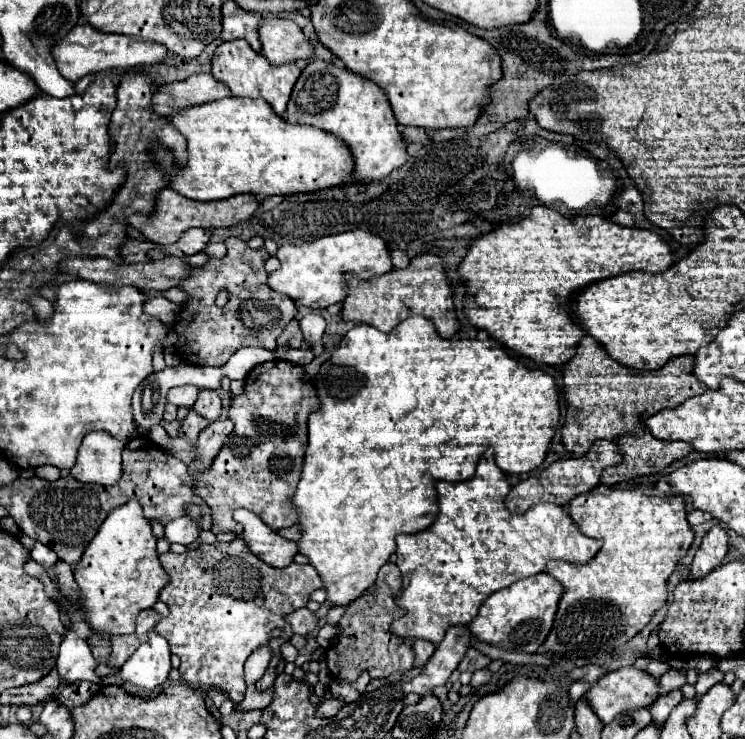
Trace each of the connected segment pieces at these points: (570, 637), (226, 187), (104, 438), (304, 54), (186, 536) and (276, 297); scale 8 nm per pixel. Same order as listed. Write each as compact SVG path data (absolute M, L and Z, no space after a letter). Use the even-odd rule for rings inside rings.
M600 489L582 493L570 501L570 517L578 523L578 529L584 535L604 541L604 547L596 553L594 559L586 563L548 563L546 573L558 579L566 591L560 599L556 621L544 647L560 657L580 659L580 629L586 629L586 633L590 633L584 635L586 653L588 659L594 659L594 655L602 657L604 653L618 651L636 633L640 633L650 623L654 613L666 603L668 577L674 573L678 561L690 549L694 531L690 531L690 525L686 521L684 497L648 497L639 489Z
M226 97L220 101L212 101L208 105L188 107L170 119L170 123L188 139L188 163L184 169L172 173L172 155L156 147L156 161L172 175L172 189L184 197L196 201L218 201L228 199L238 193L254 193L262 197L270 195L298 195L312 193L330 187L342 187L350 183L354 171L354 157L344 139L338 139L332 133L326 133L312 125L292 125L284 121L264 99L240 99Z
M94 431L84 437L78 461L70 473L84 483L116 485L122 477L122 449L124 443L118 439L112 439L104 431Z
M272 17L260 25L260 41L262 41L262 55L272 65L284 65L298 59L312 59L314 47L304 37L302 29L290 21Z
M190 503L182 517L166 525L166 539L170 543L180 543L180 545L190 545L192 541L196 541L200 535L200 515L202 515L202 509Z
M238 237L226 239L226 247L226 257L210 259L204 267L194 267L192 277L180 281L180 289L192 297L184 305L180 321L174 325L174 331L178 333L174 351L184 363L222 367L240 347L246 345L262 345L272 351L284 327L298 313L290 297L268 287L264 263L270 255L264 247L258 251L248 249L248 245ZM222 289L228 289L230 301L226 307L216 307L214 299Z

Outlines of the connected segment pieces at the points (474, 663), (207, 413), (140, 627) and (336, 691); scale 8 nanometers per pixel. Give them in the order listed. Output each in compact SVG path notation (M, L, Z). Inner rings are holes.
M470 647L470 649L466 651L466 657L462 659L462 663L458 665L458 671L470 671L470 673L474 673L474 671L478 671L478 669L488 667L490 661L492 661L490 657L486 657L484 653L476 651L474 647Z
M202 389L196 399L196 405L192 409L208 421L216 421L220 417L220 409L222 409L218 393L212 389Z
M144 609L136 619L136 635L140 641L148 641L148 633L162 617L154 609Z
M362 673L362 675L358 677L358 681L354 681L354 683L336 679L336 681L330 683L330 693L332 693L332 697L336 697L336 699L344 699L346 703L352 703L352 701L356 701L356 699L364 693L368 681L370 681L368 673Z

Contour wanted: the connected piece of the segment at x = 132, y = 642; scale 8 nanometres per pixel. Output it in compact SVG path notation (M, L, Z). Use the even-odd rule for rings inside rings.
M114 635L112 637L112 655L108 659L110 665L114 667L120 667L134 651L136 647L140 645L140 641L136 639L136 635Z

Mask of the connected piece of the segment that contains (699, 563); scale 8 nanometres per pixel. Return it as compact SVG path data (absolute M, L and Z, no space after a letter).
M714 525L702 539L702 545L698 547L694 561L692 561L692 575L694 579L700 579L708 575L712 569L716 569L724 555L728 551L728 533L722 525Z

